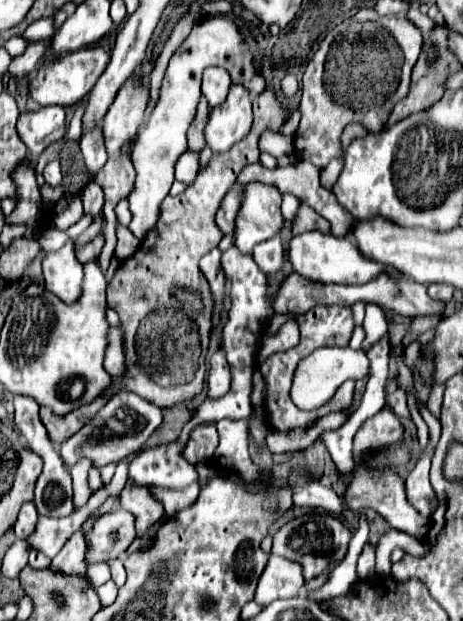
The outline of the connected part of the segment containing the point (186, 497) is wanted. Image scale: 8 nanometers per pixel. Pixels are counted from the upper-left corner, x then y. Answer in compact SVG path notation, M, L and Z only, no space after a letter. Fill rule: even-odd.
M194 482L190 484L188 488L182 488L182 490L168 490L168 488L156 488L156 486L150 486L150 492L164 504L166 508L166 514L168 516L174 516L176 512L192 506L200 494L200 486Z

